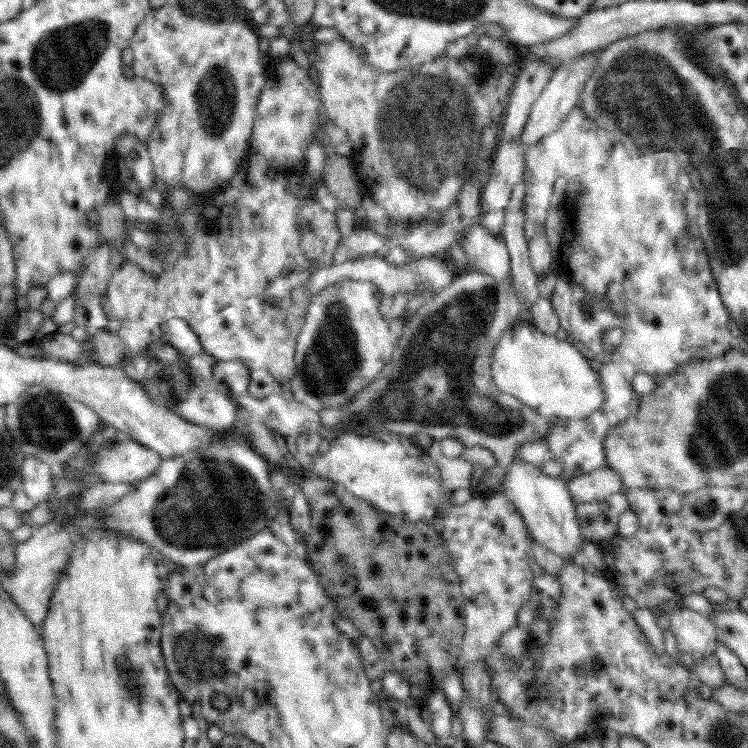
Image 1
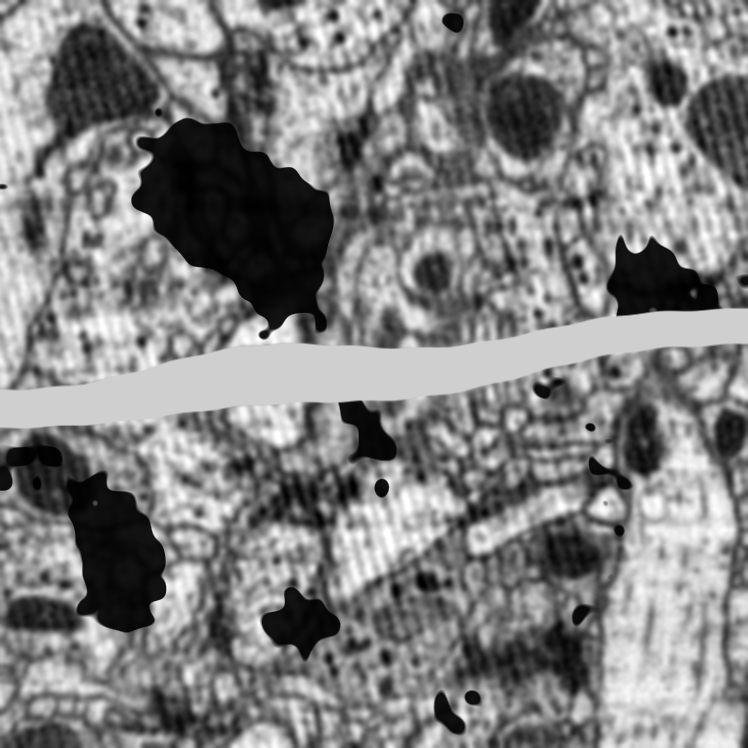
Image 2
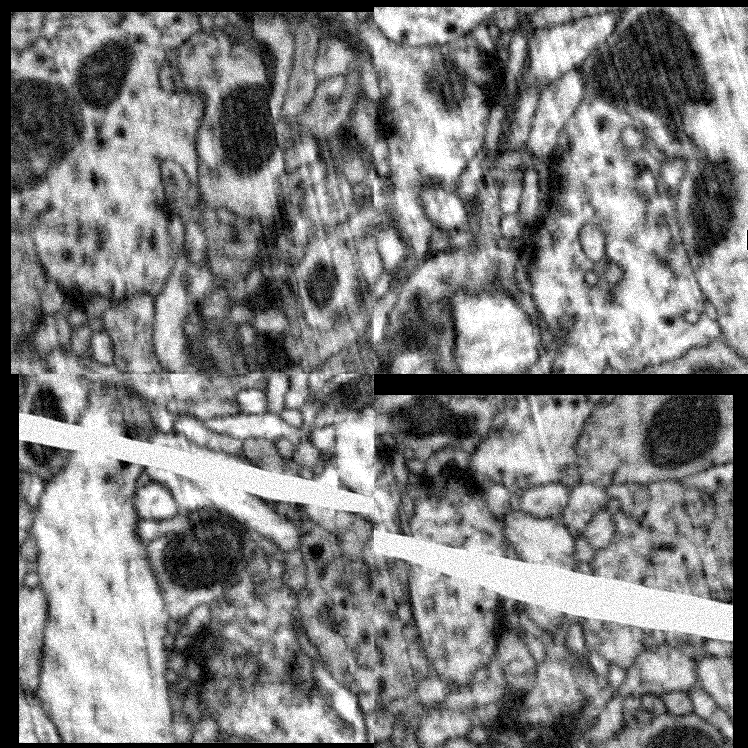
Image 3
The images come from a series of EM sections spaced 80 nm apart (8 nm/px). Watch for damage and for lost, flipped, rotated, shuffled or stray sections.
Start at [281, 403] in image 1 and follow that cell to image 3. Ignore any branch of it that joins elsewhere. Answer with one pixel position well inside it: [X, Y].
[264, 425]

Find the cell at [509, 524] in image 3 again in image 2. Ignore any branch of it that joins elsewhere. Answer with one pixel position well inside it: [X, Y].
[172, 597]

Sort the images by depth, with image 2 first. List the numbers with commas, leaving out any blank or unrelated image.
2, 3, 1

